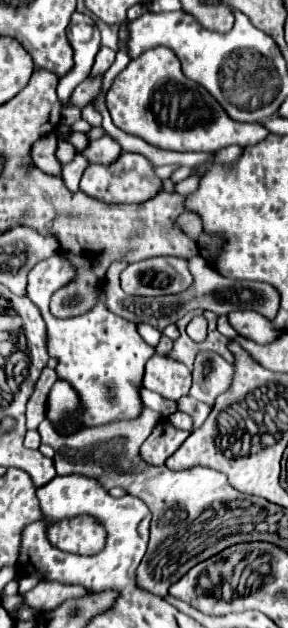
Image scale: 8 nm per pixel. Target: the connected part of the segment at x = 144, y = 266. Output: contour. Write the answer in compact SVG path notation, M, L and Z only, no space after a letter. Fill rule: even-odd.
M150 257L128 265L122 275L122 289L128 295L174 295L192 287L188 259Z

